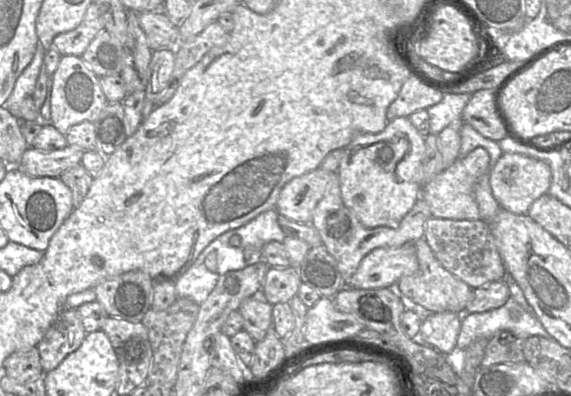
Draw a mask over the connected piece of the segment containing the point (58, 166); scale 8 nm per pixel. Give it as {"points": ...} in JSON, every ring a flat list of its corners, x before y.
{"points":[[66,146,53,151,40,151,29,147,23,153,18,170,32,177,59,178,68,169,79,164,84,150,79,146]]}

